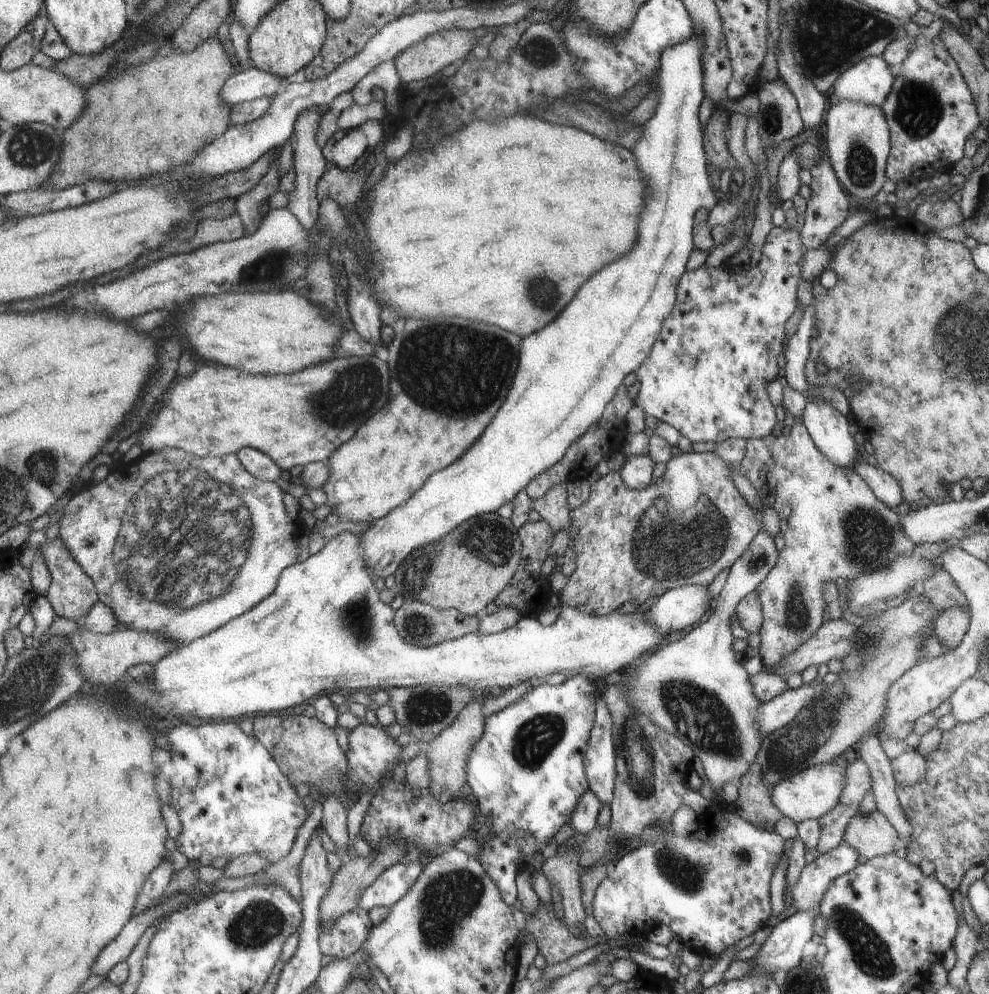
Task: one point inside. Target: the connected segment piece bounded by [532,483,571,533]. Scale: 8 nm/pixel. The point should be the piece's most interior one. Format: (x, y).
(553, 508)

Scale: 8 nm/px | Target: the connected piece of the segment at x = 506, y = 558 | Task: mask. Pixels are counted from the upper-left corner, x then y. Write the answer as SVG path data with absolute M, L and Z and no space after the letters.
M488 513L466 520L437 543L417 548L395 572L398 584L394 589L405 599L422 601L438 609L456 608L466 616L482 615L484 608L508 586L521 564L522 541L519 530L498 513Z

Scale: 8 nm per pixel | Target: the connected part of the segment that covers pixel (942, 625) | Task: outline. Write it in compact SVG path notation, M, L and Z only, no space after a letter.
M961 604L942 611L934 620L934 632L950 649L955 649L965 638L970 624L969 612Z

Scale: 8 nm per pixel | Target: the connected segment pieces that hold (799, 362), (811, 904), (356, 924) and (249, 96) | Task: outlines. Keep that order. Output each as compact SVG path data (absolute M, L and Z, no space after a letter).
M816 307L806 308L796 334L787 340L786 352L783 353L782 381L798 392L805 393L811 387L806 380L805 366L809 357L809 342L814 334Z
M842 841L836 848L815 857L806 864L798 882L791 887L792 902L796 910L812 910L820 906L826 886L838 876L858 865L858 852Z
M354 908L348 915L341 916L330 930L319 934L319 946L322 954L329 959L343 959L354 955L369 937L373 927L369 911Z
M251 66L250 69L241 71L231 76L222 87L221 95L224 102L231 107L242 102L250 102L262 96L277 95L286 85L287 78L272 76Z

